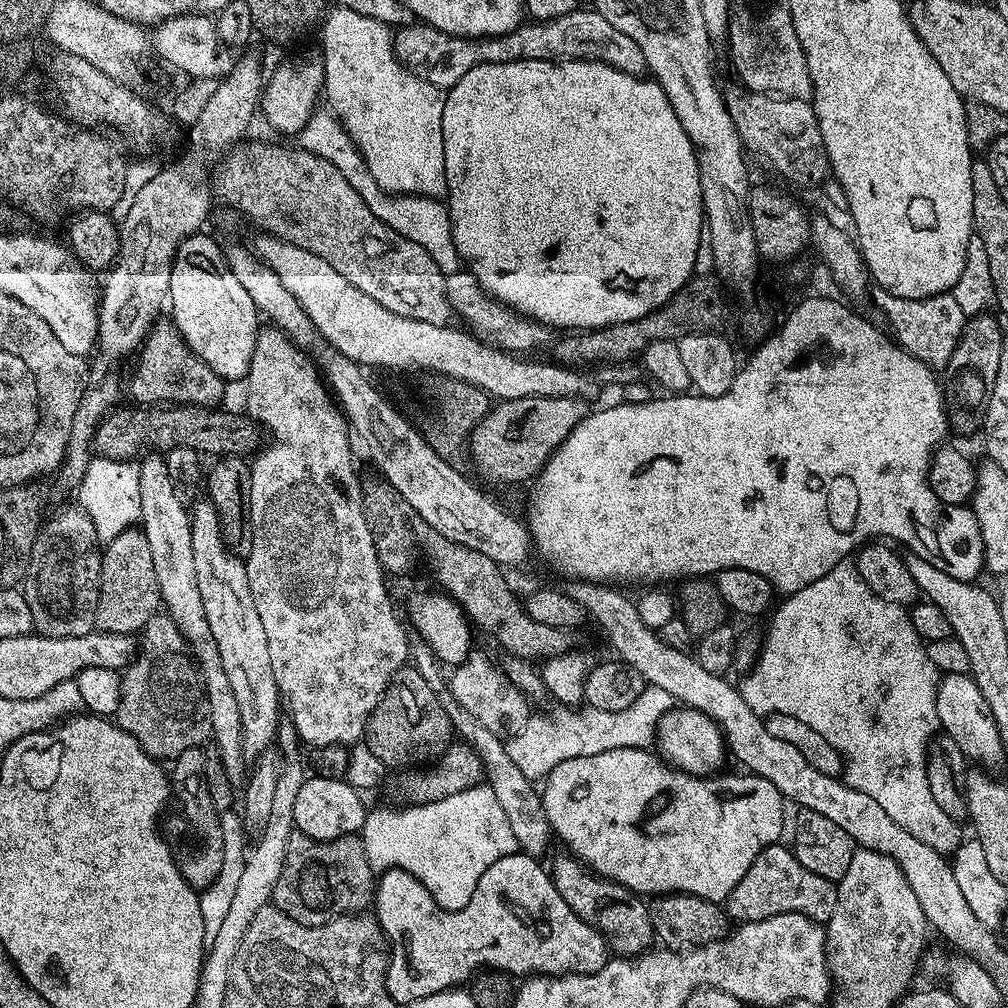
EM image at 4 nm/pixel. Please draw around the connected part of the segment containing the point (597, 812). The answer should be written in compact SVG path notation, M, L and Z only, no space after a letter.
M620 748L606 750L604 753L591 754L590 757L569 758L558 763L550 770L542 784L546 818L549 826L557 837L564 839L564 844L569 853L575 859L583 862L597 876L603 876L605 880L612 880L615 884L621 884L623 888L629 888L644 898L659 898L669 894L683 894L685 896L701 896L718 905L723 905L728 895L742 882L742 874L750 870L750 862L762 854L772 844L781 839L784 832L784 807L786 801L784 795L774 786L774 782L766 782L766 778L743 774L744 776L717 775L715 778L693 776L687 772L679 771L669 766L655 751L648 748Z

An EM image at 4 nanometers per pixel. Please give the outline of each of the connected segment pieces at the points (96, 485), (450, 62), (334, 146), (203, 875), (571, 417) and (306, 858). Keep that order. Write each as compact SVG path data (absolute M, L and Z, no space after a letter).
M102 455L90 459L80 479L79 492L78 508L93 522L97 541L118 538L118 534L129 531L140 519L140 470L132 460L111 460L109 456Z
M577 10L553 20L524 22L506 34L482 40L467 40L464 36L451 36L423 22L409 22L395 29L392 50L409 72L441 90L453 88L458 78L462 78L462 74L470 74L474 66L515 60L593 60L631 76L643 77L648 72L646 58L642 58L638 42L610 26L604 15L595 10Z
M314 113L300 133L300 144L308 152L327 158L350 182L380 221L422 246L445 275L459 271L462 261L457 254L457 247L454 246L452 220L449 218L445 203L433 197L402 196L381 191L373 176L369 174L356 144L331 113Z
M203 747L191 748L177 756L170 768L171 791L175 799L177 796L184 803L184 812L188 815L184 824L188 837L180 849L175 849L174 855L182 878L186 878L186 882L197 890L210 887L224 868L224 828L216 821L218 809L212 804L208 788L204 785L205 755Z
M537 396L493 403L471 431L470 455L475 471L480 471L486 479L497 480L500 484L531 481L557 446L584 421L584 406L584 400Z
M300 834L288 845L288 857L272 892L271 903L299 924L311 926L367 909L364 907L367 904L369 907L373 900L374 873L359 835L319 840Z

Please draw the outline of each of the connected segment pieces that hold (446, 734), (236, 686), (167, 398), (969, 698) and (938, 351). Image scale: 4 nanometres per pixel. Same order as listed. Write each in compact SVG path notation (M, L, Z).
M416 666L399 668L392 676L384 696L374 706L366 726L362 743L370 748L389 769L402 770L419 762L431 762L441 756L454 742L454 731L438 694Z
M203 502L204 504L200 504L195 509L194 507L191 509L190 515L192 518L192 545L194 546L194 575L198 577L198 594L202 594L202 610L206 610L206 622L210 622L210 634L214 634L214 642L218 642L218 655L222 657L222 670L226 674L226 678L230 678L230 690L234 690L234 702L238 702L238 718L242 720L242 736L241 736L241 744L244 747L244 754L245 757L252 758L252 756L256 756L255 758L260 758L265 755L269 750L268 747L273 747L274 741L277 739L278 736L278 729L282 723L282 717L280 717L280 708L282 712L282 695L280 692L280 687L274 682L274 670L270 666L270 646L266 646L266 629L262 627L262 618L258 618L258 610L254 610L254 598L250 594L250 582L248 581L248 569L246 567L245 561L241 559L241 557L233 554L228 545L224 542L223 533L220 531L220 518L216 513L216 508L210 502Z
M166 316L156 319L137 353L136 368L132 380L128 382L135 403L148 406L151 404L175 404L183 406L192 404L200 408L219 407L224 396L226 382L215 374L206 363L188 348L180 331Z
M950 673L937 683L936 713L943 735L958 742L958 750L962 750L965 758L972 759L973 756L974 759L981 760L985 764L981 765L988 770L1003 762L1006 745L1000 737L994 714L990 714L990 706L986 706L986 698L982 698L982 690L978 690L971 675Z
M950 294L931 296L925 300L911 300L885 295L884 312L892 323L891 335L901 348L906 349L915 360L921 360L933 370L948 365L952 352L960 340L966 319L961 306Z

